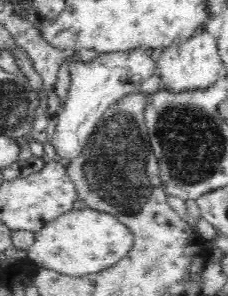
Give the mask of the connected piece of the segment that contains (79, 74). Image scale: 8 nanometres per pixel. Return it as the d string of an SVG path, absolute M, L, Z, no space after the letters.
M135 50L133 52L114 52L98 54L89 62L79 59L69 60L71 85L67 91L67 99L63 111L55 115L55 132L47 141L53 145L56 158L67 159L73 162L83 154L87 140L97 128L108 105L118 102L121 97L139 91L142 83L157 72L155 56L151 52Z

